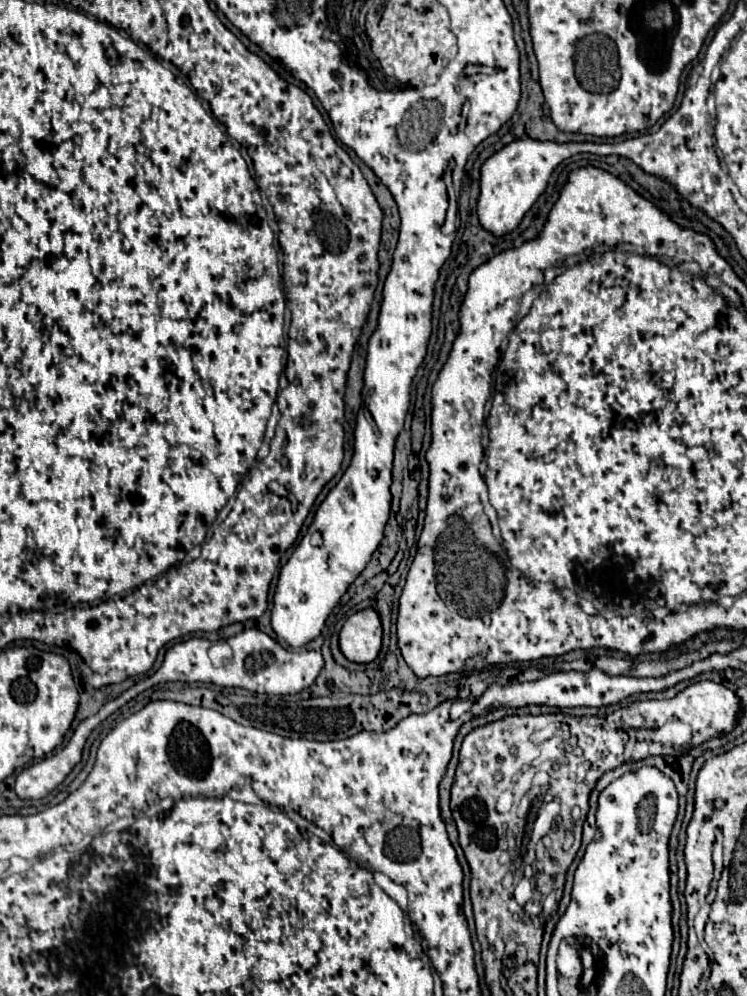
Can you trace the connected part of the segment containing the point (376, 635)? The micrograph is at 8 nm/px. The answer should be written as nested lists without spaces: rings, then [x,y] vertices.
[[[364,609],[348,617],[340,631],[340,651],[352,663],[370,663],[382,645],[382,625],[374,609]]]

